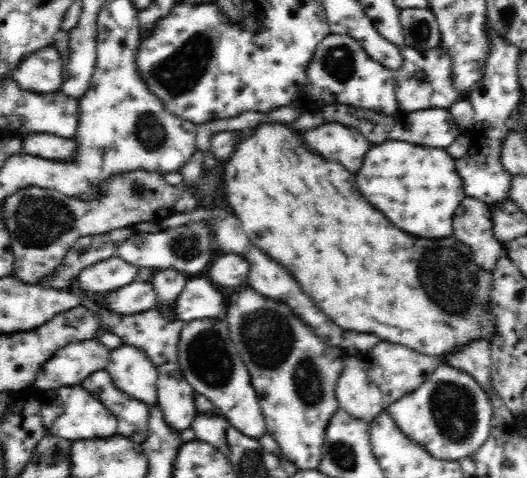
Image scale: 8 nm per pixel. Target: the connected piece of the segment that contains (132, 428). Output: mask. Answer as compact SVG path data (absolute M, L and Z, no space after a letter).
M106 369L92 372L87 380L81 382L81 388L91 392L119 419L118 432L129 440L142 443L148 434L149 408L123 394L113 383Z

